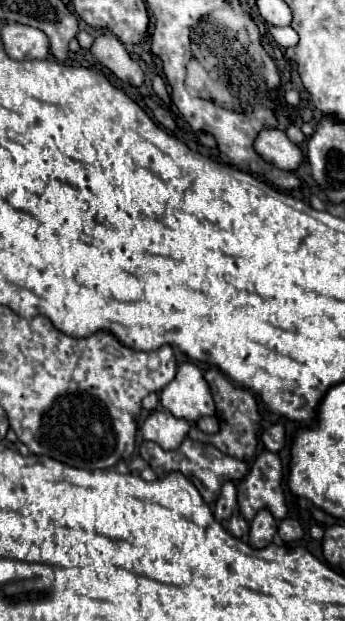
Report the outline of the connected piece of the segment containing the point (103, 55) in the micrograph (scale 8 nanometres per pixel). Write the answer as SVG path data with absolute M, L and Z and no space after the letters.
M98 36L92 44L92 54L98 58L102 66L112 70L122 82L132 84L132 86L142 86L142 68L138 66L136 60L130 58L128 50L116 36Z

